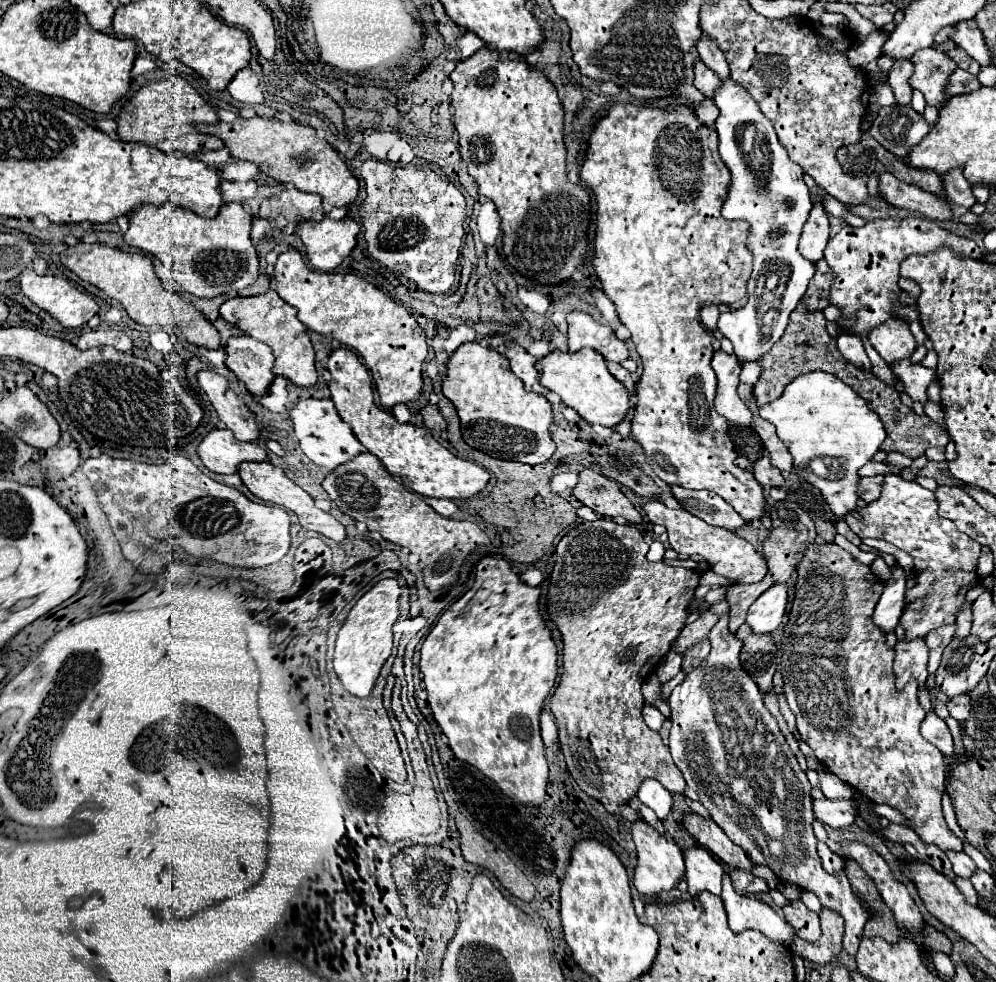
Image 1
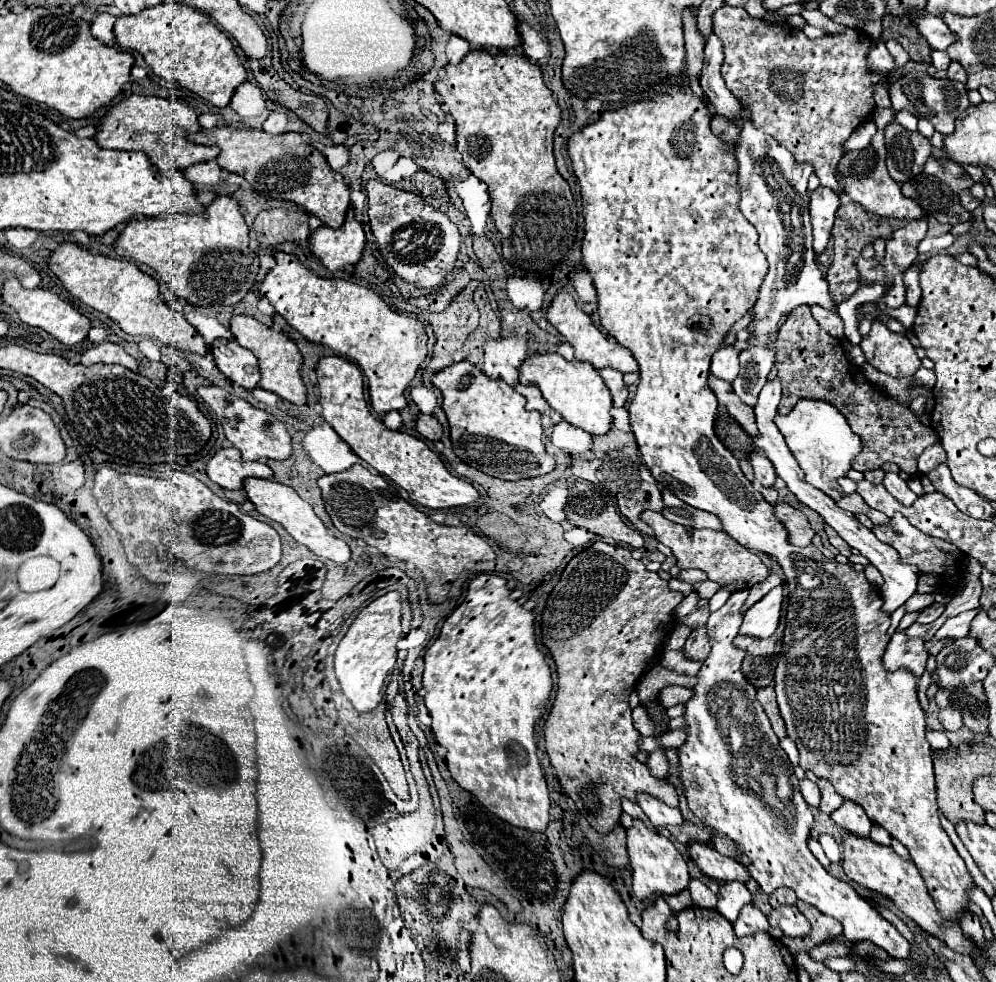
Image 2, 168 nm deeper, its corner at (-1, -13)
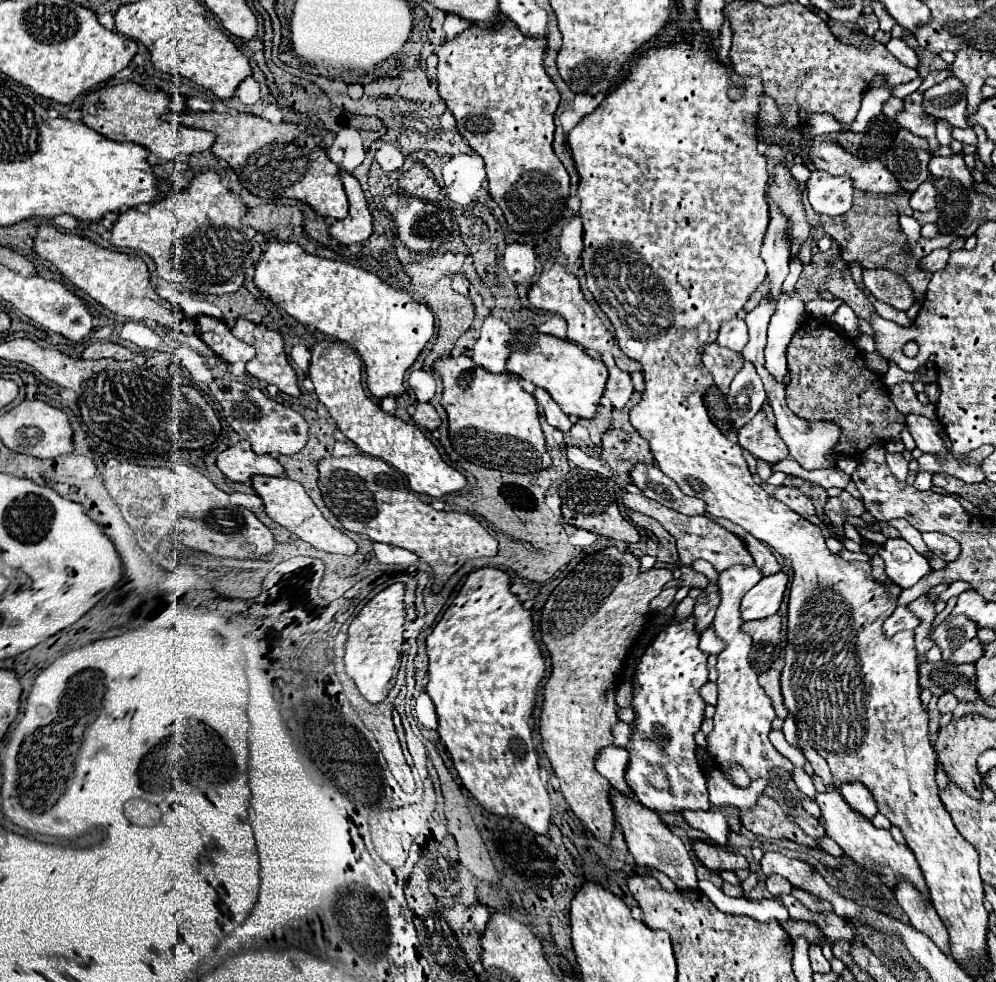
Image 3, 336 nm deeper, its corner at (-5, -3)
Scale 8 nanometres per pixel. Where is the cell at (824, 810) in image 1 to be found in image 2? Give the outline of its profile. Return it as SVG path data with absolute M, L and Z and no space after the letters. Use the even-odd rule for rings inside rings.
M845 801L837 811L831 813L831 821L853 833L853 835L859 835L859 837L869 837L869 829L871 829L871 819L865 815L863 807L855 801Z

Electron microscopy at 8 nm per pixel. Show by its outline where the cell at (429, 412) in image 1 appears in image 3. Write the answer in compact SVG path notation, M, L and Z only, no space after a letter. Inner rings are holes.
M415 403L411 417L413 417L413 421L415 421L419 427L423 427L423 429L427 429L427 431L433 431L433 429L437 429L437 427L441 425L441 419L439 419L439 415L437 415L437 411L433 409L431 403Z

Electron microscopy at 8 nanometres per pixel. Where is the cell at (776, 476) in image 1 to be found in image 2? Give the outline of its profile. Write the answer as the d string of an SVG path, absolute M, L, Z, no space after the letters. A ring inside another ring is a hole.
M751 453L749 457L751 465L753 465L753 471L755 471L755 479L763 485L763 487L773 487L775 485L775 479L777 479L777 473L773 471L773 465L767 457L759 457L757 453Z

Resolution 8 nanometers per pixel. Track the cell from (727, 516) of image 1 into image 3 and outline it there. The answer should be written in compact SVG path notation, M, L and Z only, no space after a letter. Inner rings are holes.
M637 463L635 469L629 473L633 485L639 487L639 491L653 499L659 501L661 505L675 509L683 515L705 515L705 503L697 497L685 495L673 479L669 479L665 473L661 473L655 465L645 465Z

